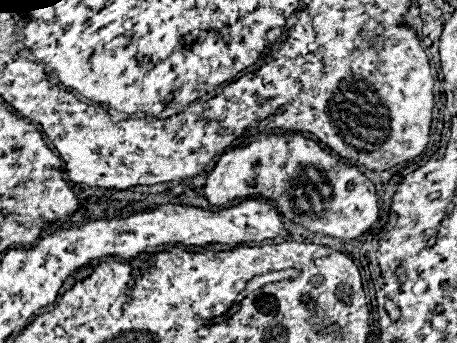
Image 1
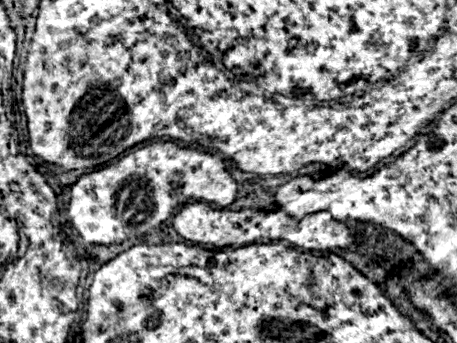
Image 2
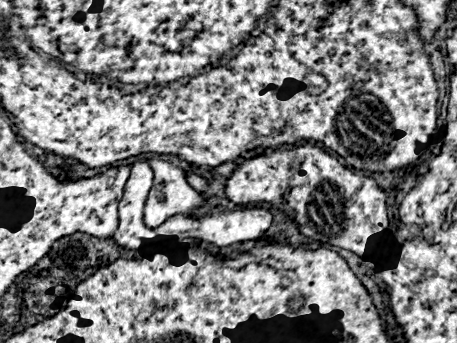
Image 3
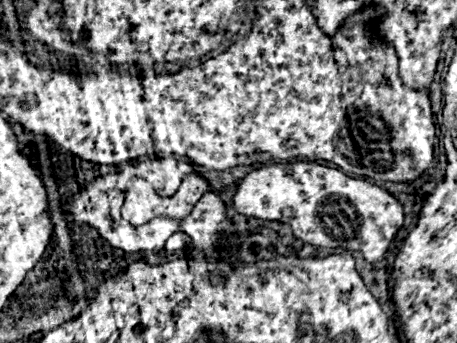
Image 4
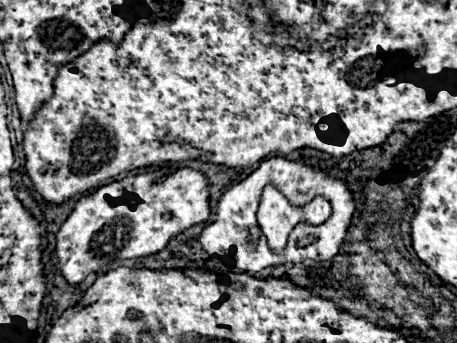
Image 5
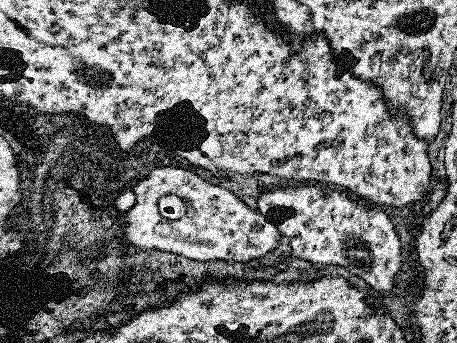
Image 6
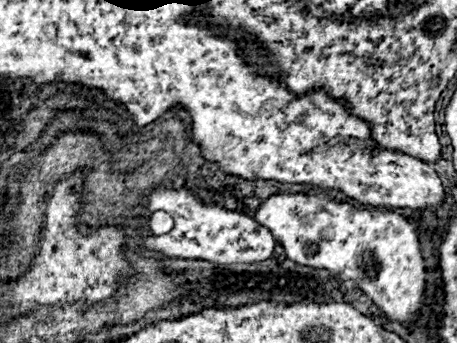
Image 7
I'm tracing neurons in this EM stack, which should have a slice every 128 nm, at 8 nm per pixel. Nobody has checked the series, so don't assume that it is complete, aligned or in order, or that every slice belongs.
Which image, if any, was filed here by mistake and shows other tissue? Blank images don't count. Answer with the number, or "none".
none

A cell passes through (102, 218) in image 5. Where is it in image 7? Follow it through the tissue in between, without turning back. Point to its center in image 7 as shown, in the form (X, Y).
(376, 246)

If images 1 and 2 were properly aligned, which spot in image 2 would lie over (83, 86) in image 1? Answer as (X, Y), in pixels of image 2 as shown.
(375, 86)

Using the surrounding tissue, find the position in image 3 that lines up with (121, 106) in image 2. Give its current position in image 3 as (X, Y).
(339, 103)

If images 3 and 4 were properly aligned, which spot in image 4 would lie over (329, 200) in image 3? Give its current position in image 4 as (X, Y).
(331, 199)

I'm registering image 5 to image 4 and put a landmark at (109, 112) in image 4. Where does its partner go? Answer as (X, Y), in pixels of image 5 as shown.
(348, 109)

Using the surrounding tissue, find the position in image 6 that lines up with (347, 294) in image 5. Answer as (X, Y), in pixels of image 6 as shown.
(101, 296)

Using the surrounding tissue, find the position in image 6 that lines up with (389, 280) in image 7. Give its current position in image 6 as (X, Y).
(387, 279)

